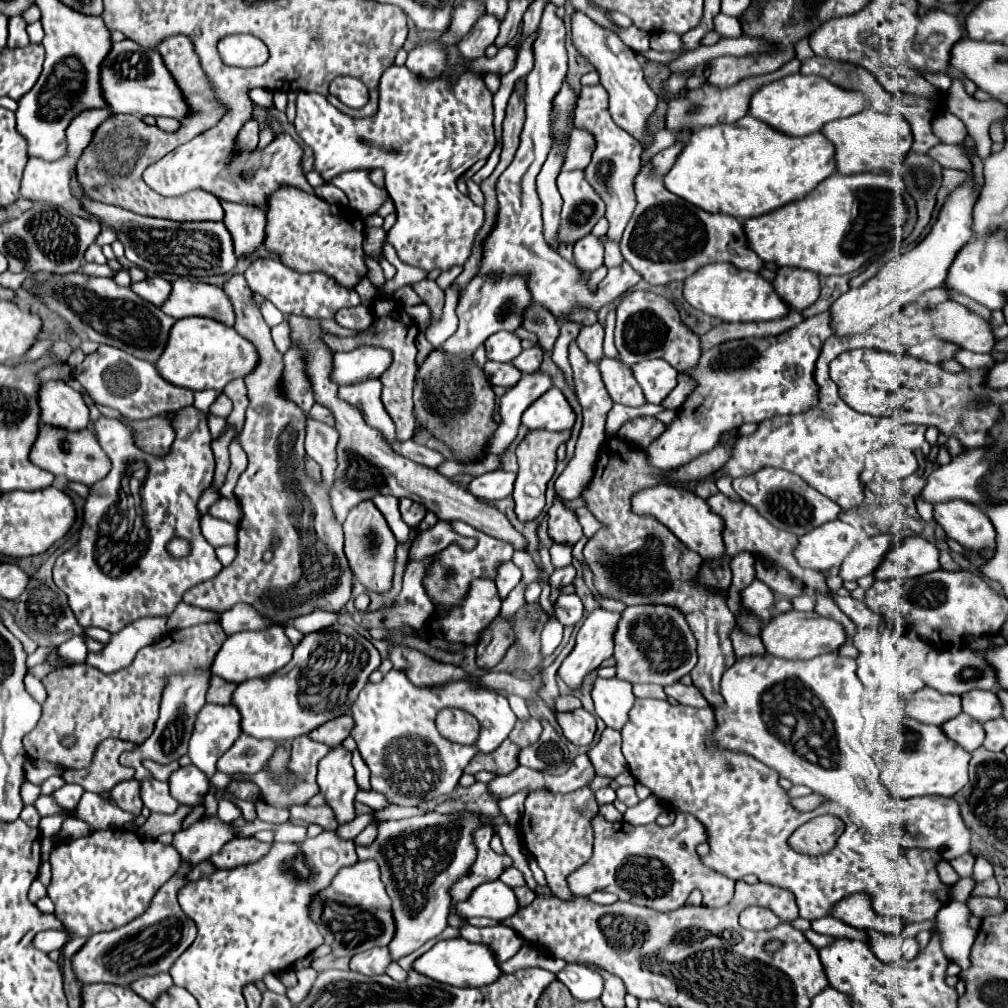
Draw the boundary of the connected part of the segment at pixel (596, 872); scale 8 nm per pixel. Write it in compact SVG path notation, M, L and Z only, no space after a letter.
M600 814L592 820L594 826L594 856L574 874L568 876L568 884L576 896L588 896L594 890L604 890L616 894L620 900L634 902L638 906L648 906L660 912L676 910L684 906L688 894L698 888L703 894L703 905L708 907L722 907L730 902L734 894L734 880L724 878L708 868L704 868L702 860L694 852L700 842L706 842L706 830L704 826L690 814L676 814L676 820L672 826L660 828L658 824L646 824L646 826L630 826L626 822L606 822Z

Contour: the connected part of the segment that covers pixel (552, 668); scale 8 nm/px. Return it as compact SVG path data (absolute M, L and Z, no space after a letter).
M583 620L575 625L568 644L562 649L555 661L542 670L544 685L539 691L539 696L552 708L555 705L556 698L559 696L559 686L557 683L558 668L561 666L564 658L566 658L574 648L576 635L582 624Z

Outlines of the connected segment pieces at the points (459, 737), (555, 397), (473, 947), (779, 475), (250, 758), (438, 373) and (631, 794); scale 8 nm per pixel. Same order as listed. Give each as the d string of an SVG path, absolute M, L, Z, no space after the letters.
M455 708L441 710L436 727L444 738L462 745L474 745L480 732L480 724L474 716Z
M550 388L522 414L522 422L530 430L568 430L574 426L576 414L558 388Z
M460 936L452 938L452 940L440 940L432 950L428 950L424 956L420 956L414 962L414 970L418 970L420 974L430 976L436 982L450 984L450 986L460 986L460 988L492 984L502 976L496 954L490 950L488 944L468 942L468 940L460 938Z
M762 468L760 472L752 474L750 478L756 482L754 492L748 492L748 490L742 488L744 478L736 478L732 482L732 488L736 490L736 494L744 502L756 506L756 510L776 528L782 528L782 530L794 532L798 536L804 536L810 530L818 528L818 526L822 526L822 524L826 524L830 520L836 520L838 514L842 512L842 508L836 502L828 500L826 496L822 496L820 492L810 488L800 476L796 476L792 472L786 472L786 470L780 470L780 468L778 470L776 468Z
M242 734L234 742L234 746L220 756L218 770L228 772L230 776L236 772L242 774L260 772L268 764L268 758L272 758L272 750L276 750L276 746L278 742L248 738L248 734Z
M436 348L420 364L414 382L416 424L444 442L460 464L474 464L486 454L484 446L498 426L498 422L494 422L494 412L496 394L474 356L456 358L442 348Z
M620 786L616 790L616 796L620 802L624 802L626 806L636 806L638 804L638 796L636 796L636 790L634 786Z

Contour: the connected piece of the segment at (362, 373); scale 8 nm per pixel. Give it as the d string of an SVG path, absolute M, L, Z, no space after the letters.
M358 346L350 352L334 354L334 372L332 378L340 386L362 382L368 378L378 378L392 364L390 350L380 346Z

